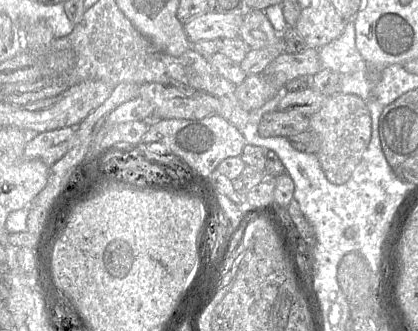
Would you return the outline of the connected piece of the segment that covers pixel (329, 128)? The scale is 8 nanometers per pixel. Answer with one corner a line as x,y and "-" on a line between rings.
338,93
327,97
321,109
309,117
309,129
320,138
320,148
316,153
321,168
329,182
335,185
346,183
359,164
371,139
372,122
366,103
357,95

